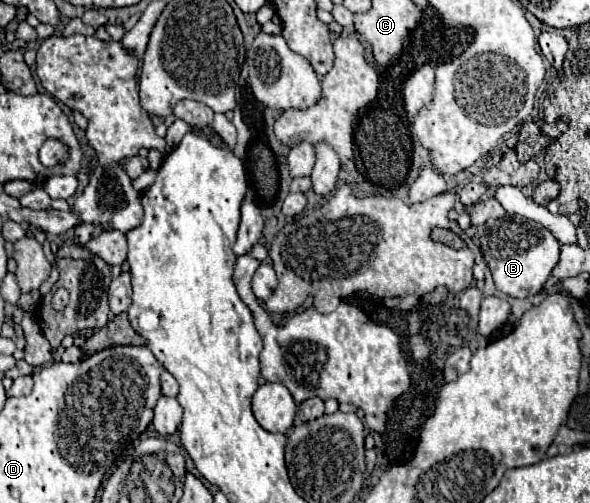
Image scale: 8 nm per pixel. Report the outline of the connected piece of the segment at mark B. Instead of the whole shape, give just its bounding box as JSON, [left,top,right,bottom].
[481,214,559,298]

